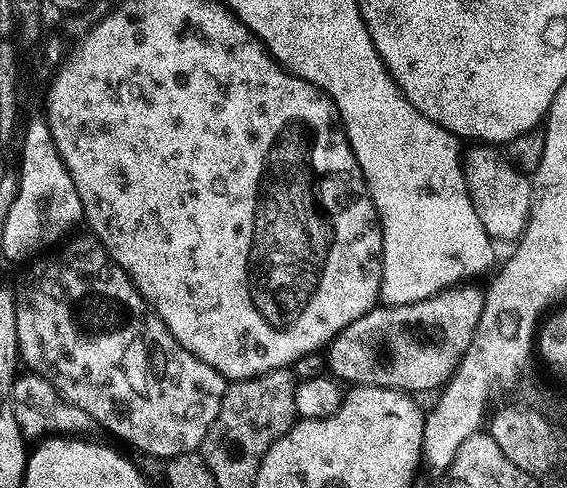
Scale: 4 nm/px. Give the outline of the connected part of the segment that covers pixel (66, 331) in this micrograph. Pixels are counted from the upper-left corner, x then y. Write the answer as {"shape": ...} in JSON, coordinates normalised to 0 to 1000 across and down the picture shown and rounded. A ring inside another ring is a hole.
{"shape":[[[162,482],[134,486],[116,492],[99,514],[60,533],[49,545],[53,551],[46,555],[37,586],[28,586],[30,711],[42,754],[46,748],[51,754],[46,758],[56,760],[67,773],[86,779],[108,805],[109,814],[132,834],[146,834],[146,842],[153,842],[159,865],[171,869],[173,863],[189,885],[201,887],[210,902],[222,904],[224,910],[236,912],[238,918],[250,920],[252,926],[265,928],[270,936],[296,941],[316,934],[319,928],[339,928],[353,922],[358,891],[365,891],[365,875],[372,875],[372,867],[390,832],[390,820],[400,795],[399,775],[392,773],[384,756],[376,756],[365,744],[358,744],[358,736],[351,736],[342,723],[325,715],[305,693],[298,672],[286,662],[284,648],[256,619],[249,598],[235,586],[233,572],[206,545],[196,531],[192,516],[183,510],[169,486]]]}

